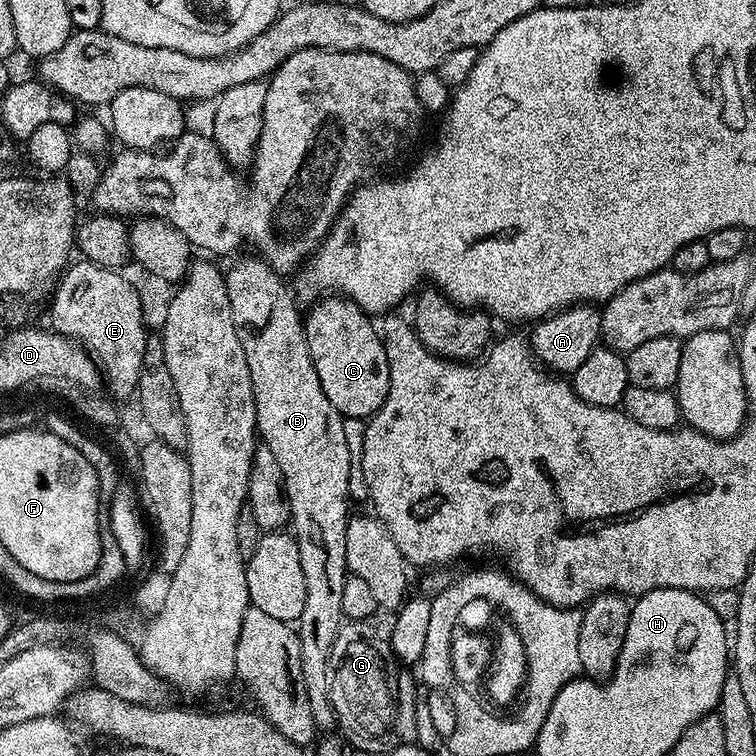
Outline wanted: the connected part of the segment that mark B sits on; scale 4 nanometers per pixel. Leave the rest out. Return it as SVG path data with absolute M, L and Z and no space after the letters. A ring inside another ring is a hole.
M251 255L227 269L226 294L230 294L234 330L238 330L238 342L242 342L246 366L250 366L256 431L263 447L274 454L282 469L284 493L292 511L290 528L298 542L302 574L306 574L306 606L298 631L310 714L317 729L332 730L338 724L332 705L332 651L345 619L342 586L346 586L350 574L346 562L350 450L346 446L345 417L330 406L330 398L326 398L322 382L318 382L318 370L314 370L304 333L304 316L296 309L298 300L293 289L284 285L285 277L263 258Z

